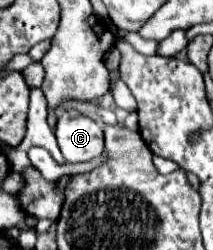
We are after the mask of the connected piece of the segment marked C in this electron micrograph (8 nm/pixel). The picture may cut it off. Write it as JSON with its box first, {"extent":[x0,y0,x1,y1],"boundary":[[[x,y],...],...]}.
{"extent":[56,112,104,162],"boundary":[[[64,112],[60,118],[58,118],[58,124],[56,124],[56,140],[58,140],[58,146],[64,154],[64,158],[68,162],[88,162],[96,156],[100,156],[104,152],[104,132],[102,132],[102,126],[98,122],[94,122],[92,118],[80,114],[76,118],[72,118],[68,112]]]}

